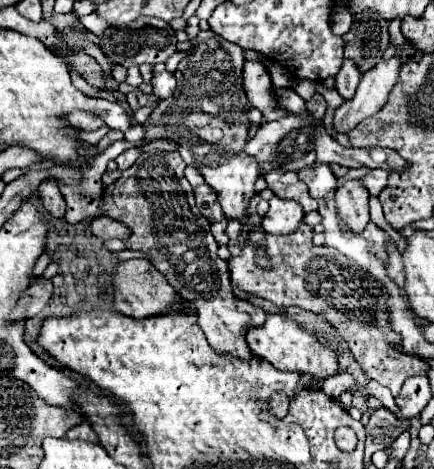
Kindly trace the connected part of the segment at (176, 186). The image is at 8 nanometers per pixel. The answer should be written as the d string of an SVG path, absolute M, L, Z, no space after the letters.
M156 150L156 152L144 152L144 154L134 162L132 168L124 170L122 176L120 176L114 184L110 184L110 186L106 188L106 192L104 192L104 196L102 196L102 200L104 200L104 214L106 214L108 218L112 218L112 220L124 222L124 224L132 230L132 236L128 238L126 244L128 244L130 248L134 248L134 250L142 250L144 254L148 254L148 256L152 258L152 264L168 278L168 282L180 292L180 296L184 296L188 302L192 302L192 304L196 306L196 312L198 312L198 326L204 330L206 340L210 342L210 346L212 346L218 354L232 354L232 356L236 356L236 358L254 358L254 354L248 350L246 332L248 332L252 326L262 326L262 324L266 322L266 314L264 314L262 308L252 306L248 300L240 300L240 298L236 298L236 296L232 294L232 286L230 286L230 278L228 278L228 264L226 264L224 260L220 260L218 254L216 254L218 244L216 244L216 240L214 240L214 236L212 236L212 232L210 232L210 222L208 222L208 220L200 214L200 210L196 208L196 202L194 202L194 188L192 188L190 182L184 178L184 168L186 168L186 162L180 158L178 152L160 152L160 150Z

